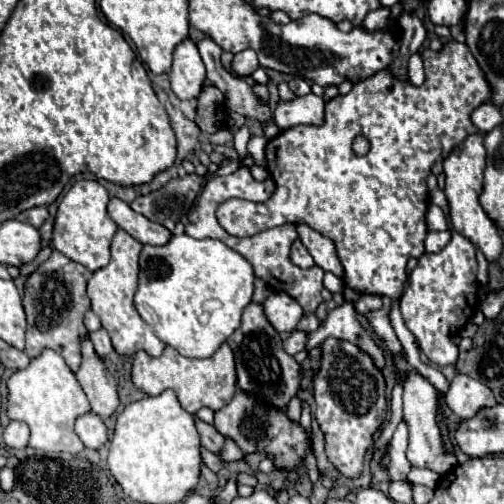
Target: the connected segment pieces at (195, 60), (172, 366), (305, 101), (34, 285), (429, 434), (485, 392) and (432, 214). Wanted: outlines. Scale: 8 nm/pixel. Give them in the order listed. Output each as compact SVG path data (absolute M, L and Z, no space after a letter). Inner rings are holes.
M185 39L173 55L173 67L169 71L173 93L183 101L195 101L205 83L205 65L191 39Z
M223 343L217 349L217 353L207 359L183 357L173 347L165 347L161 357L149 357L145 351L139 351L139 353L135 353L131 381L139 391L143 391L147 395L159 395L165 389L173 389L181 407L191 415L195 415L201 407L209 407L213 411L225 407L237 391L233 351L229 349L227 343Z
M313 93L305 97L295 97L293 101L281 101L275 109L275 121L279 131L297 127L297 125L323 125L325 101Z
M51 249L51 255L45 263L41 263L25 281L25 313L27 313L27 349L29 357L37 357L41 349L49 347L57 351L69 369L75 373L81 365L81 339L87 335L83 325L85 311L91 309L89 297L85 293L87 281L91 279L91 271L83 265L71 261L57 249Z
M409 371L403 381L403 421L409 427L407 459L413 467L431 469L431 471L443 475L443 473L449 473L457 465L457 459L453 453L443 453L443 449L441 449L441 433L439 433L439 425L435 421L435 413L437 413L437 393L435 393L433 385L427 379L423 379L421 375L417 375L415 371Z
M459 373L451 381L449 393L445 395L445 403L457 417L471 419L477 415L479 409L497 405L497 399L487 385Z
M429 205L429 211L427 211L427 229L429 231L445 231L449 225L447 225L447 217L445 213L437 207L437 205Z

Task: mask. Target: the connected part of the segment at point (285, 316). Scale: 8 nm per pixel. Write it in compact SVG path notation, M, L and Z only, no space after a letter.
M275 291L263 301L263 311L267 321L281 333L281 331L293 331L303 317L301 305L293 301L287 293Z

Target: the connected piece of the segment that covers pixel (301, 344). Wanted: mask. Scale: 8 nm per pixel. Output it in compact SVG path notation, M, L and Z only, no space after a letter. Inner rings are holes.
M293 331L293 333L289 335L289 339L283 341L283 349L285 349L285 353L295 355L297 351L303 351L303 349L305 349L305 341L307 341L307 335L305 335L305 333Z

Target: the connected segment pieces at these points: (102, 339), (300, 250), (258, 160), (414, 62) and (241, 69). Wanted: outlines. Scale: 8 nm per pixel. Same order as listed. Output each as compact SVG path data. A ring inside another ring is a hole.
M105 329L93 331L89 337L91 337L91 343L93 343L93 347L95 347L95 351L97 351L97 355L99 355L101 359L107 357L107 355L113 351L113 345L111 345L111 339L109 339L109 333L107 333Z
M297 239L297 241L293 243L293 247L291 247L291 261L293 261L297 267L301 267L301 269L309 269L309 267L315 265L315 261L313 261L313 257L309 255L307 247L305 247L299 239Z
M251 135L249 143L247 143L247 155L253 159L253 165L259 165L263 169L267 169L265 145L267 145L267 139L265 137L257 137L257 135Z
M415 53L409 59L409 79L411 79L413 87L421 87L425 83L425 71L423 71L423 61L421 61L419 53Z
M237 53L237 55L233 57L233 63L231 63L231 71L233 71L237 77L247 77L247 75L251 75L257 67L259 67L259 61L257 61L257 55L255 55L255 53Z

